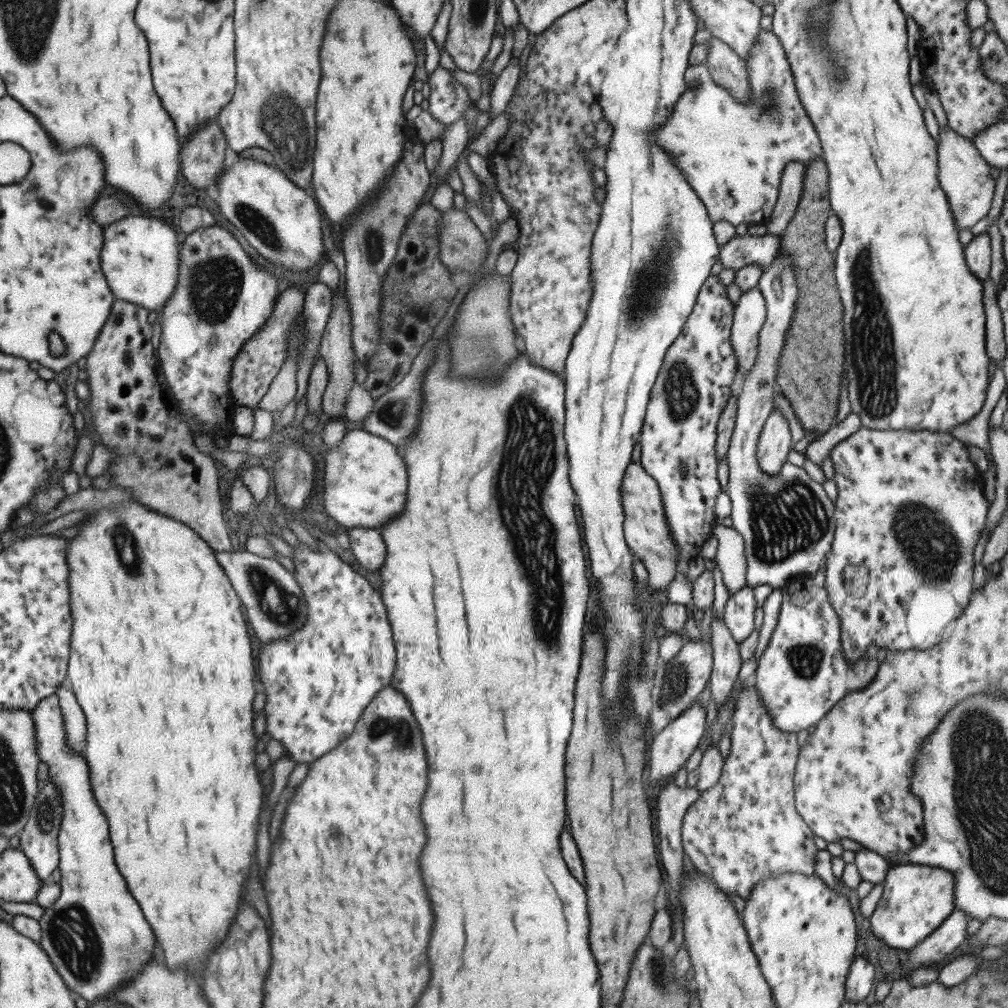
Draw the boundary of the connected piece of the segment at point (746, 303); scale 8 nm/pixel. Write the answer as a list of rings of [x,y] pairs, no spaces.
[[[755,286],[741,293],[735,303],[730,326],[730,345],[739,376],[745,376],[753,366],[758,330],[762,327],[765,317],[764,301],[758,288]]]

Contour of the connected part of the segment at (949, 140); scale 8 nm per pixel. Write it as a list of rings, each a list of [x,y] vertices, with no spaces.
[[[946,124],[938,130],[936,156],[939,164],[939,187],[945,193],[951,216],[958,230],[971,229],[972,225],[986,216],[993,198],[995,180],[987,174],[987,164],[972,141],[954,133]]]

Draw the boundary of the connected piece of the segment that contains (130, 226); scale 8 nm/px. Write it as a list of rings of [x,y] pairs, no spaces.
[[[124,216],[103,228],[99,266],[114,299],[147,309],[163,308],[171,298],[178,273],[176,233],[156,218]]]

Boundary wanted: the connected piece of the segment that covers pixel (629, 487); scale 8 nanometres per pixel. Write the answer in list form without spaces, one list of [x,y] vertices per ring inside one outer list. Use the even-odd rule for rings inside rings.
[[[630,460],[627,463],[620,484],[620,503],[623,509],[623,538],[627,548],[637,557],[648,572],[647,584],[652,589],[665,589],[673,575],[681,569],[677,564],[676,544],[670,538],[670,530],[666,525],[664,510],[660,499],[658,484],[640,465],[640,461]]]

